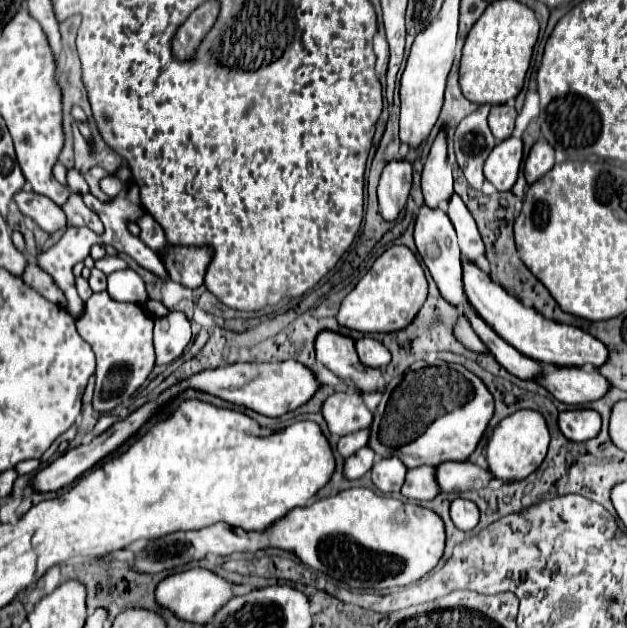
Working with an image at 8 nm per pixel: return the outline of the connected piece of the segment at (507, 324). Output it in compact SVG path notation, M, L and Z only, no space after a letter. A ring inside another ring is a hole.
M461 260L463 266L463 290L469 300L469 304L475 308L475 312L513 348L517 348L521 354L543 362L547 366L557 366L557 368L581 368L585 364L591 364L595 368L603 366L607 360L607 348L603 342L593 338L591 334L583 332L581 328L569 326L569 324L559 324L543 318L537 310L523 306L515 296L511 296L501 284L493 282L477 264L471 260Z

